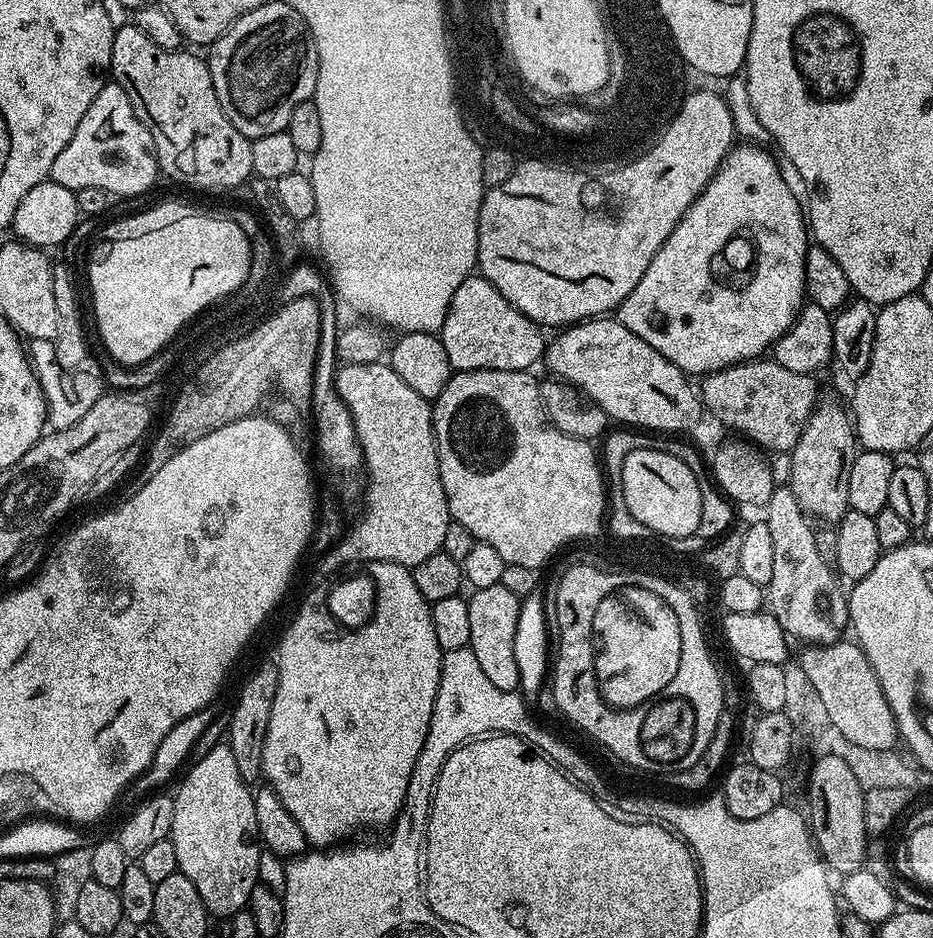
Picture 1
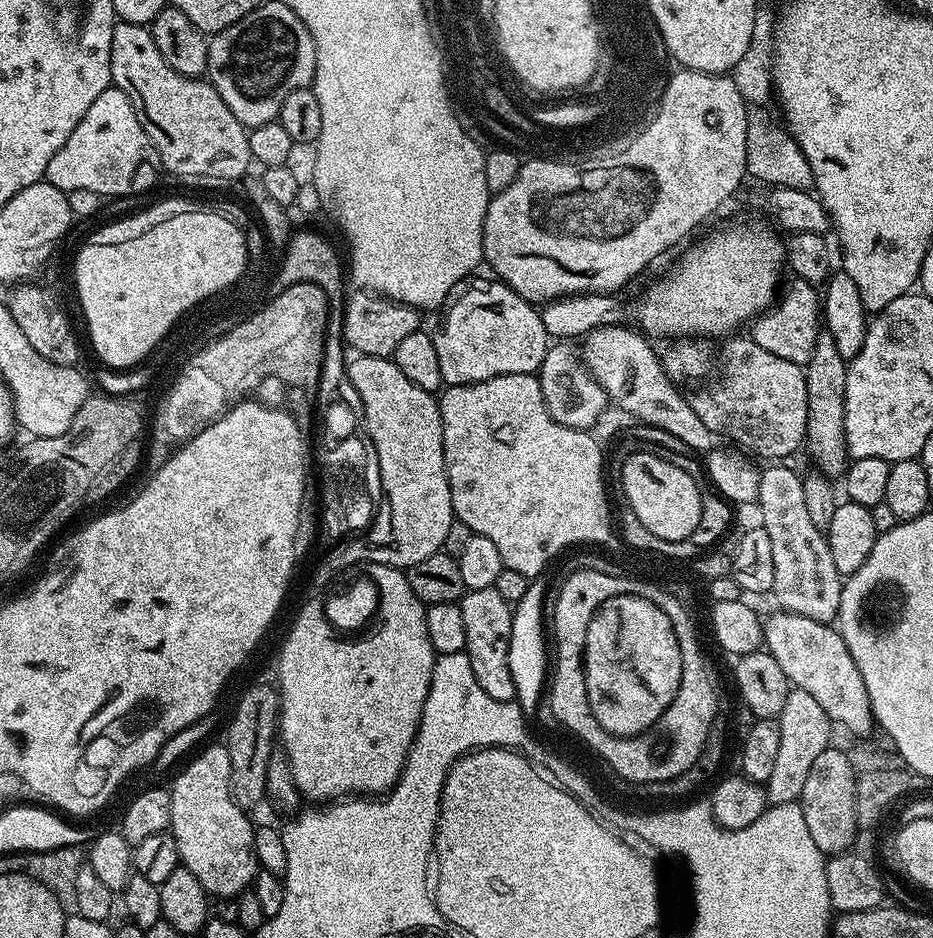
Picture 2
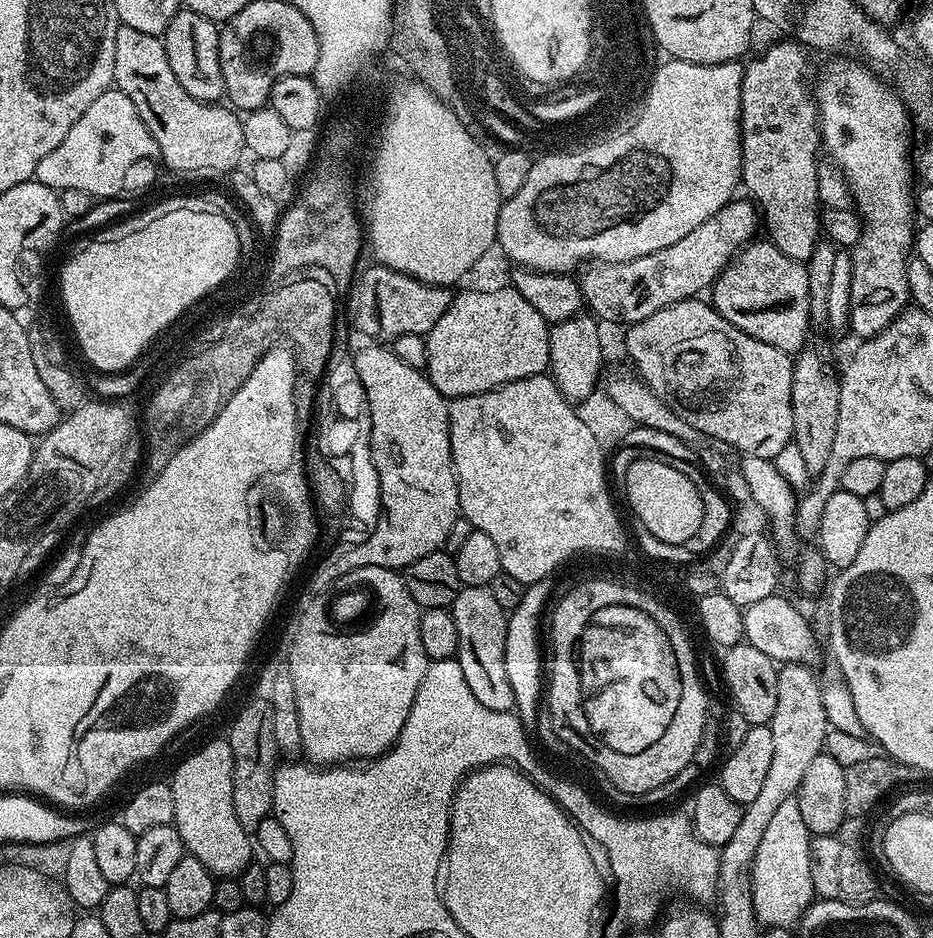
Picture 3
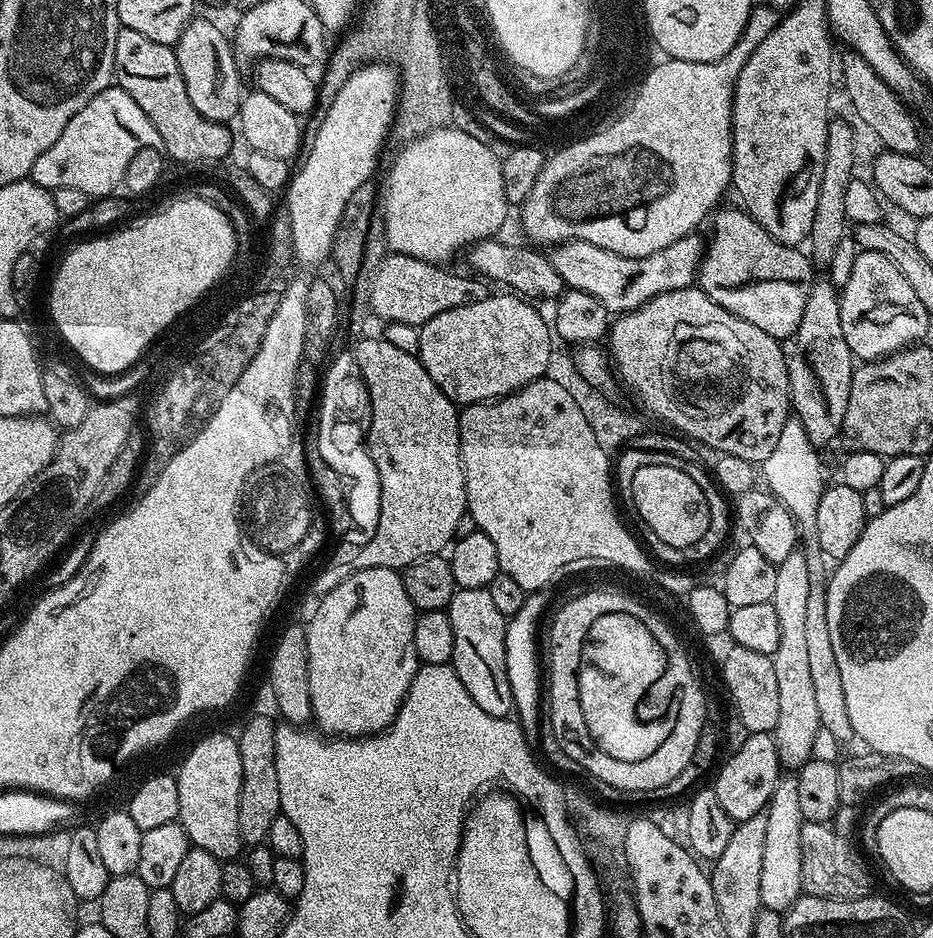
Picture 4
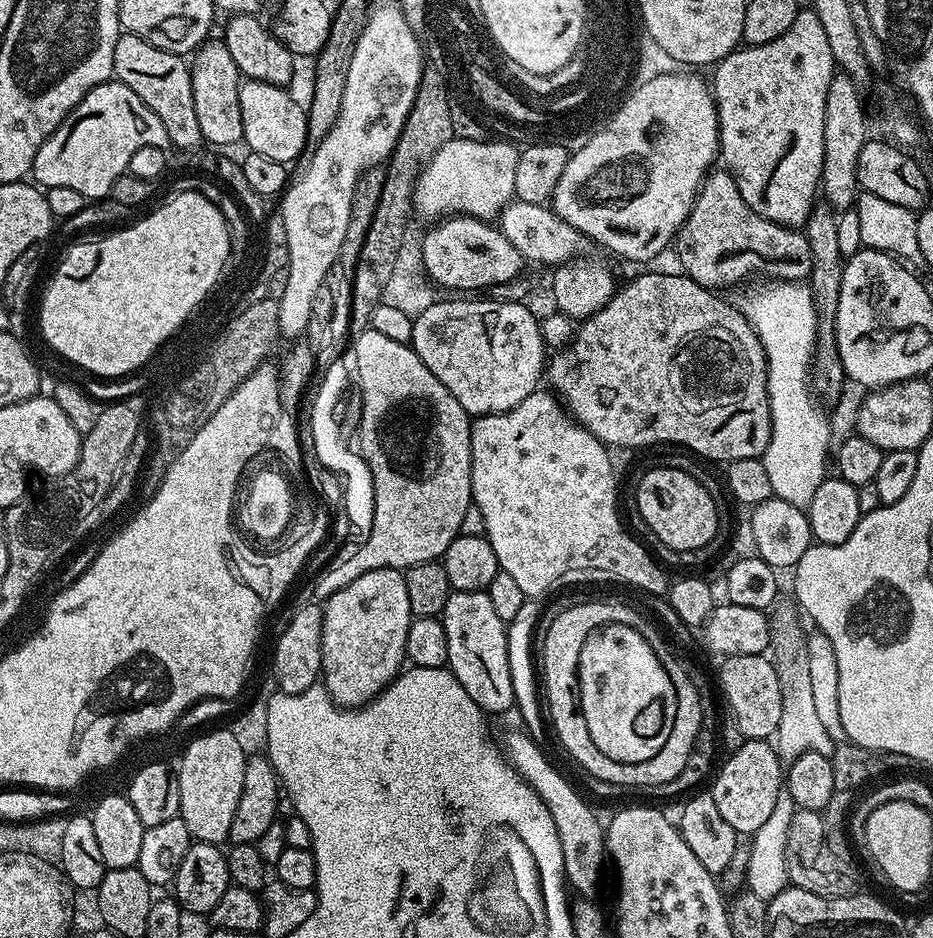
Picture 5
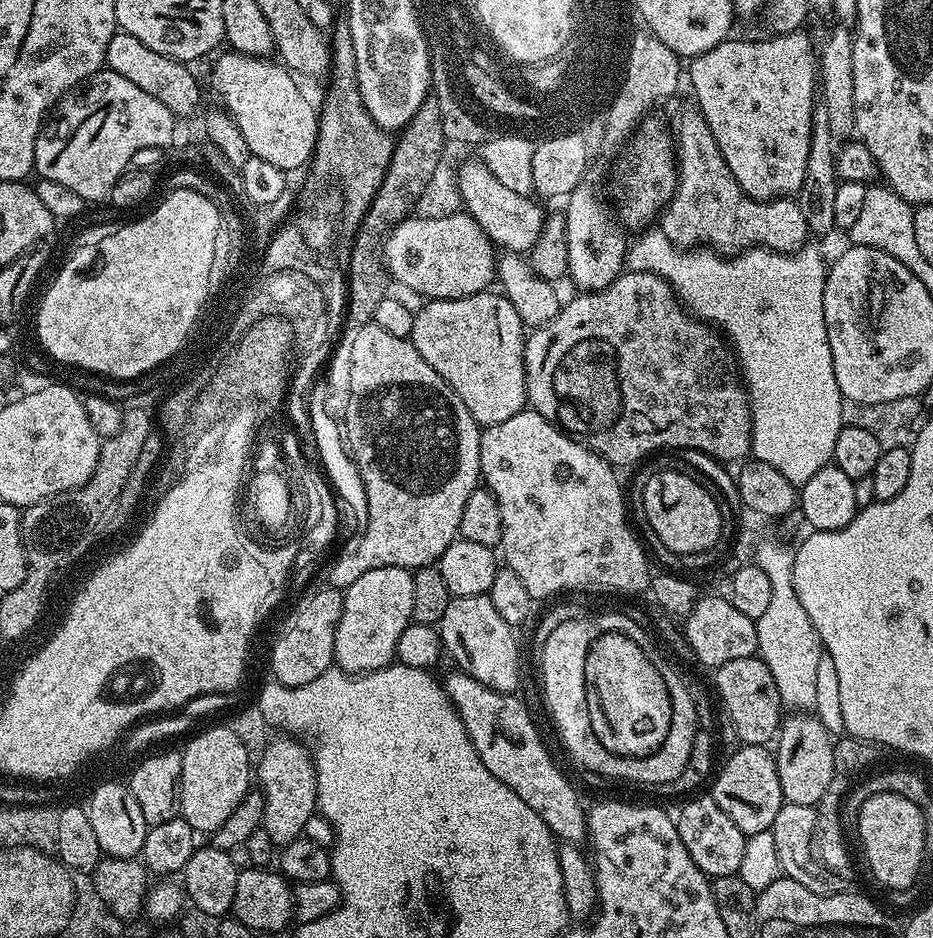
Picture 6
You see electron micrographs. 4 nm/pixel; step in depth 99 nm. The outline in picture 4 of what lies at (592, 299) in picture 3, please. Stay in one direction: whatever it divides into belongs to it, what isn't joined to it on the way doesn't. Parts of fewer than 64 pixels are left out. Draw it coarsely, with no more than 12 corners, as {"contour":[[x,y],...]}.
{"contour":[[696,234],[642,258],[571,240],[550,259],[609,314],[689,287]]}

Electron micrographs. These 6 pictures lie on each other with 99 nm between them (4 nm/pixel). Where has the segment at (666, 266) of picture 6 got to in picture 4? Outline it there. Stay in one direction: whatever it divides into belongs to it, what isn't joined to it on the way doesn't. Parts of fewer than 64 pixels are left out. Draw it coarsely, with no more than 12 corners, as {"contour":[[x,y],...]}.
{"contour":[[799,420],[762,462],[763,487],[804,526],[826,487]]}

